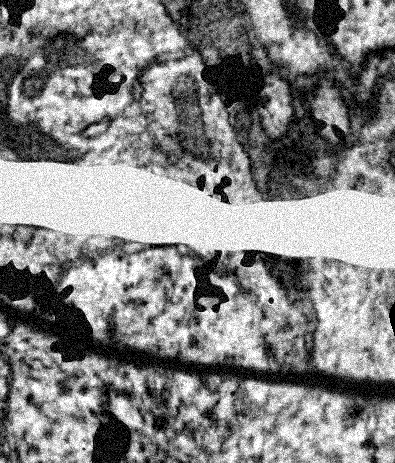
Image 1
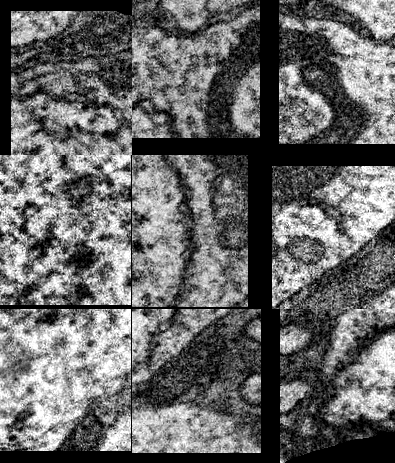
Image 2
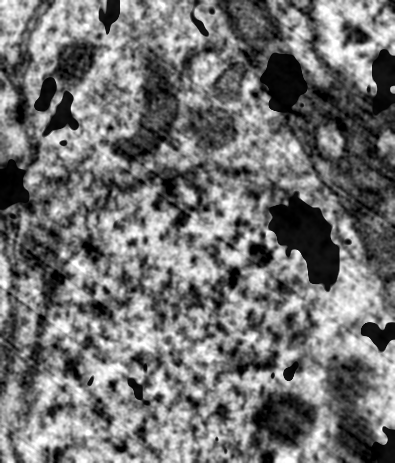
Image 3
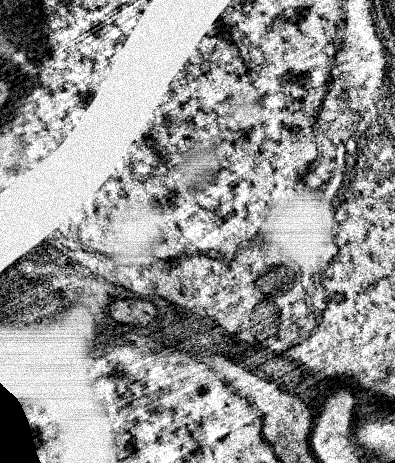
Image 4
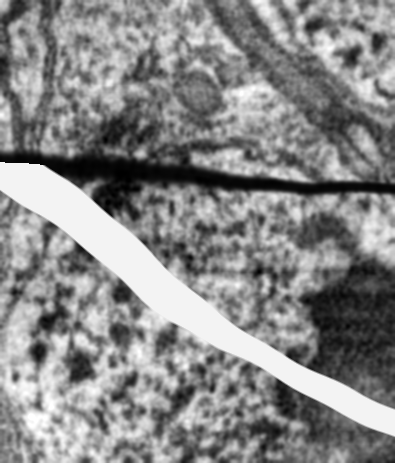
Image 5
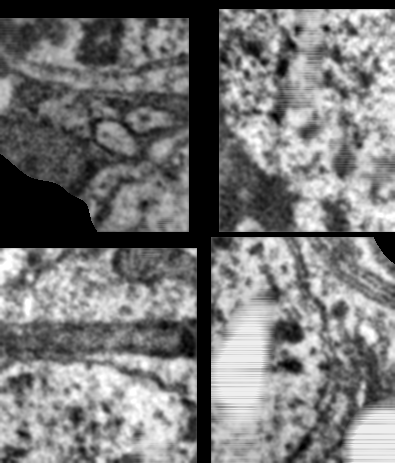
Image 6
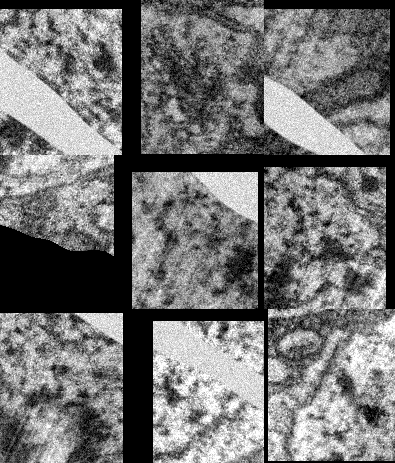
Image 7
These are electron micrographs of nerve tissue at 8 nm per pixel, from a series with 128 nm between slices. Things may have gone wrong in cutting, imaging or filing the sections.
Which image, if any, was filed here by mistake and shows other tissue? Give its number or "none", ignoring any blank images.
none

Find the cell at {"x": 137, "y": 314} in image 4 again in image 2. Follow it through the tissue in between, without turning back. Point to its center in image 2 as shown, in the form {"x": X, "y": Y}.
{"x": 287, "y": 340}

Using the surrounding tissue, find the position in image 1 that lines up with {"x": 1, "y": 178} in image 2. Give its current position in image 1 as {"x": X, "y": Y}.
{"x": 94, "y": 392}

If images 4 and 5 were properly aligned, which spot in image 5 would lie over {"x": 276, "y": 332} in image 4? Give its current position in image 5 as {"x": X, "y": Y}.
{"x": 229, "y": 52}

